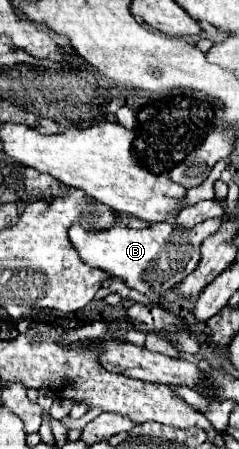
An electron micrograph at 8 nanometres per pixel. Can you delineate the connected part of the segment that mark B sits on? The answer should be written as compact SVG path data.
M207 219L193 229L181 229L171 223L157 223L145 229L119 227L119 223L111 225L111 229L83 229L79 223L69 227L69 239L77 249L79 257L105 273L123 279L129 287L137 287L133 279L171 279L171 289L191 273L201 257L201 243L205 237L213 235L221 227L221 219Z

